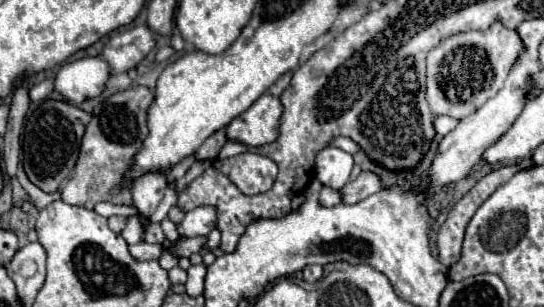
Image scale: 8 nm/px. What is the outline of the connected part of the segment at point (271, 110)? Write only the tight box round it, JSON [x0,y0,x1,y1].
[226,93,280,147]

